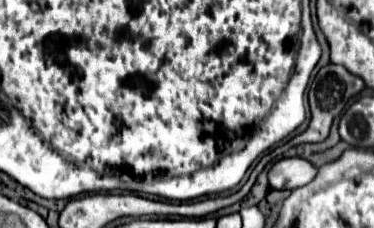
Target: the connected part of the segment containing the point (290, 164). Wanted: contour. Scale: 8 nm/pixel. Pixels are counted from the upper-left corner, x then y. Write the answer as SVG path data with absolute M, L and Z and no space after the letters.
M302 157L280 159L268 171L270 189L296 189L316 177L316 167Z

